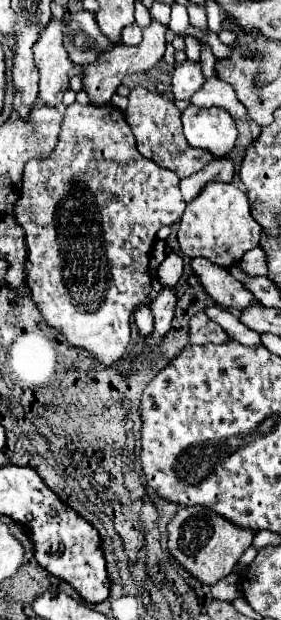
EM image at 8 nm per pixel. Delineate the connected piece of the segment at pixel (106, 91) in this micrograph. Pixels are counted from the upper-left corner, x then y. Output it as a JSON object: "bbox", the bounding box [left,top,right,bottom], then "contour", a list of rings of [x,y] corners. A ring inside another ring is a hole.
{"bbox":[83,21,167,105],"contour":[[[151,21],[149,27],[143,29],[143,41],[139,45],[119,45],[117,49],[113,47],[111,51],[105,51],[99,55],[97,63],[87,65],[83,69],[83,89],[87,91],[89,99],[93,105],[105,105],[111,103],[111,97],[115,93],[115,89],[119,87],[121,79],[129,73],[143,73],[147,69],[151,69],[153,65],[157,65],[163,57],[165,51],[165,35],[167,35],[167,25],[159,23],[159,21]]]}

